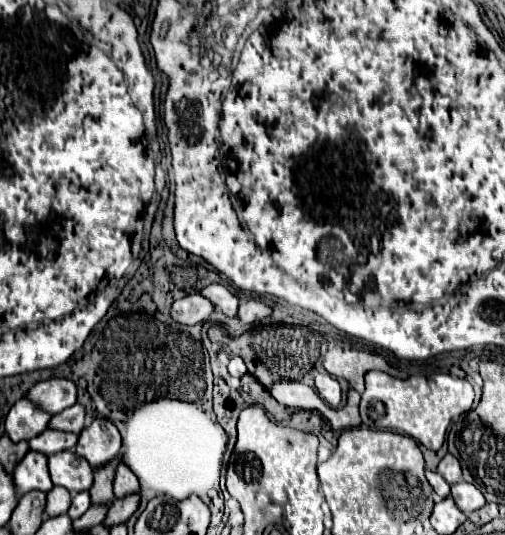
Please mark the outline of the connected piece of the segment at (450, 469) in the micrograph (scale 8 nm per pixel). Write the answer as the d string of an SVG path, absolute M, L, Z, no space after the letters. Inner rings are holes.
M445 455L437 467L437 473L443 475L443 479L449 483L449 485L455 485L461 481L461 465L459 461L453 457L453 455Z

